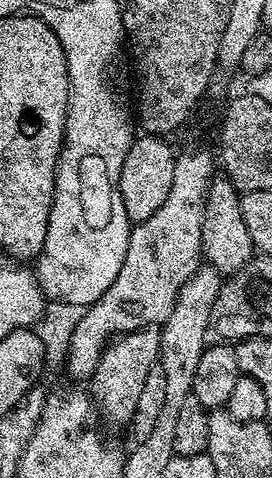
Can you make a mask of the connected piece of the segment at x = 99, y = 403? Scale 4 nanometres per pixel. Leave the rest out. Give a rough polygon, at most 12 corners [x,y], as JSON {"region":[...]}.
{"region":[[160,329],[117,336],[100,356],[94,405],[127,426],[160,359]]}

